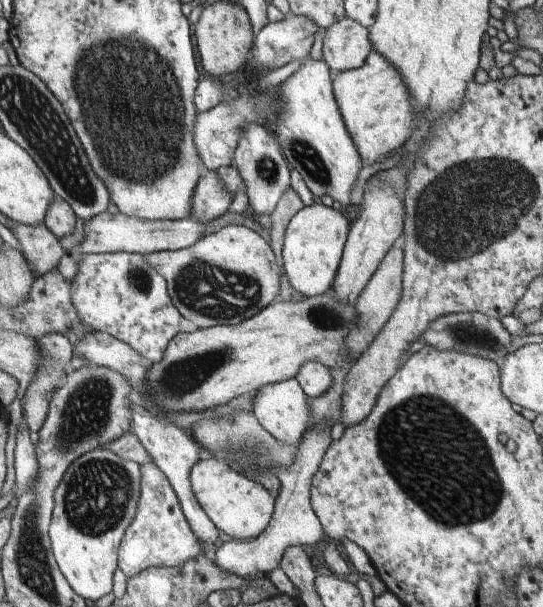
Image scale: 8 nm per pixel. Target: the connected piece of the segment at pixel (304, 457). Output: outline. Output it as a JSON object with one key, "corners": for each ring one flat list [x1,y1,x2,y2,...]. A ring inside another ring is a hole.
{"corners":[[328,423,309,428,309,432,304,435,301,444,298,445,297,460,294,460,292,465,276,469,275,476,279,479,280,491,275,502,275,514,272,514,267,528,257,538,247,542,224,538,223,544,212,557,215,566,239,577,258,576,262,574,261,572,275,570,288,546,301,545,305,548,305,544,308,544,312,547,317,542,327,539,321,521,313,510,310,490,323,455,333,441,330,431,331,425]]}

